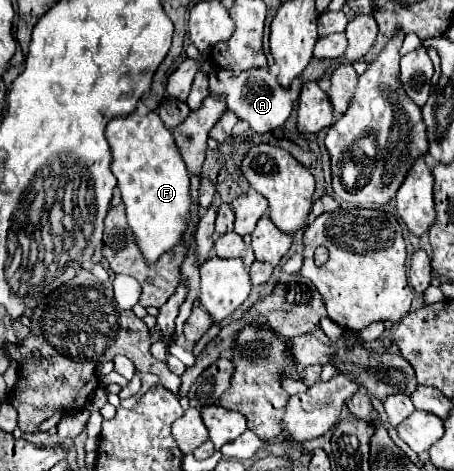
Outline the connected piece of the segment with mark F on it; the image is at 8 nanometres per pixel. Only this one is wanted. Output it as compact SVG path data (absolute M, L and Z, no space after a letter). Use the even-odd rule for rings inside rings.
M131 113L107 125L107 139L113 147L111 171L119 181L121 199L127 211L127 225L147 265L155 265L163 253L177 247L187 233L191 219L189 173L169 129L157 113L145 117Z

